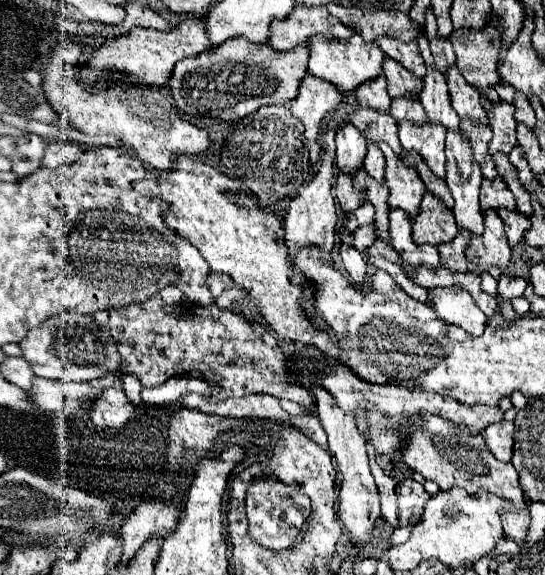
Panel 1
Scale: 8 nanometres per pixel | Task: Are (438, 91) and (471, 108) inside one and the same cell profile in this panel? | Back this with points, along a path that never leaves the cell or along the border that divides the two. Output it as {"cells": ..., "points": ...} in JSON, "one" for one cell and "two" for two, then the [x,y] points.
{"cells":"two","points":[[445,73],[446,81],[448,82],[449,87],[449,100],[451,100],[452,107],[454,108],[454,111],[458,113],[461,120]]}

